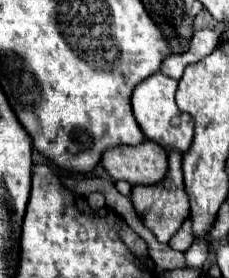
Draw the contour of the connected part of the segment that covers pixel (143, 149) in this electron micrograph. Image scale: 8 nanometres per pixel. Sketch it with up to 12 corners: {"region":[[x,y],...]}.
{"region":[[151,140],[105,150],[115,182],[153,184],[167,172],[167,152]]}

